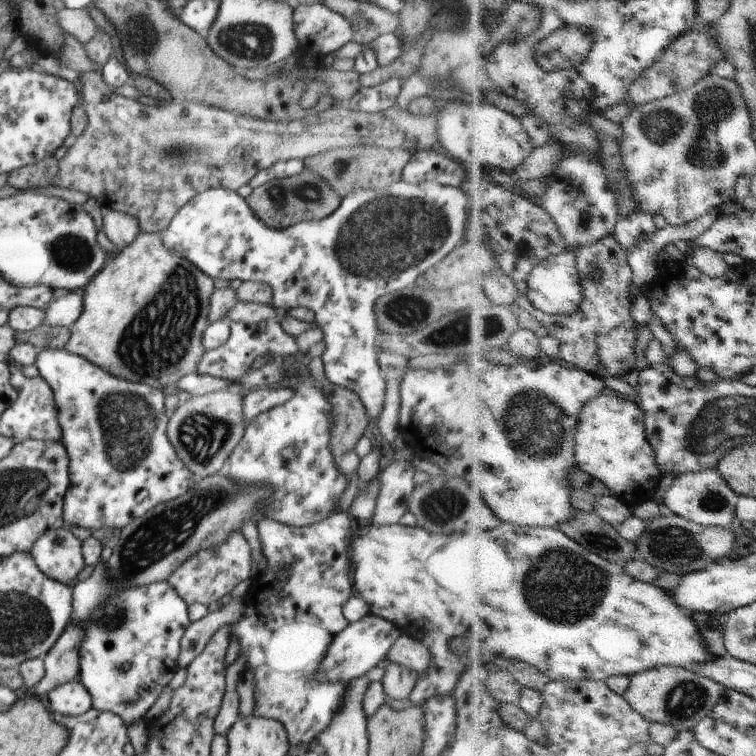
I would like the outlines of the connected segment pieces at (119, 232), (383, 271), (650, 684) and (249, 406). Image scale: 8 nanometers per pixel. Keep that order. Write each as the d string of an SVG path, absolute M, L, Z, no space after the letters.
M104 210L103 232L118 250L129 246L141 233L138 222L127 213Z
M432 181L424 188L424 198L410 198L410 200L402 200L402 198L394 198L394 196L386 196L386 198L374 198L364 202L364 194L360 189L352 190L348 195L343 197L340 207L334 214L330 214L324 220L304 220L298 222L296 225L284 228L274 229L269 228L262 220L259 220L250 206L242 199L236 191L227 189L209 189L194 196L181 210L172 218L168 227L162 232L161 240L163 246L170 252L183 257L188 260L194 267L197 267L201 272L204 272L212 279L230 280L240 279L241 281L253 281L265 283L273 289L273 302L270 304L284 313L295 307L305 307L314 312L316 316L316 323L319 328L324 331L325 352L321 356L324 363L324 369L327 379L334 385L340 385L346 389L352 390L362 402L366 415L369 420L379 420L379 416L384 409L386 396L386 382L383 371L378 362L378 348L374 346L376 333L378 332L377 321L375 316L375 303L378 298L385 296L394 291L400 291L415 285L415 281L424 274L426 270L430 270L434 264L438 264L446 254L449 254L462 244L462 238L466 238L466 216L470 216L470 208L472 202L468 200L470 196L466 196L460 187L452 187L451 185L442 185L437 181Z
M663 665L636 674L625 698L650 723L665 723L674 726L680 733L694 731L720 704L727 692L716 680L702 677L699 673L683 667Z
M275 386L254 389L250 393L244 394L242 396L243 422L247 426L257 415L288 401L293 396L293 392L293 388Z

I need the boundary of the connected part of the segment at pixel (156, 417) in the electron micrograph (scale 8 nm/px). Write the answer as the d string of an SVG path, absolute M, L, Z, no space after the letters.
M64 348L62 349L39 349L35 359L35 366L40 371L40 377L49 384L53 391L53 398L56 402L57 416L61 424L61 442L66 448L69 457L69 478L70 487L67 489L63 499L62 519L64 526L71 528L72 526L84 527L92 532L100 528L124 529L130 522L144 516L150 510L153 510L160 504L174 501L176 498L186 495L188 490L195 486L197 477L181 462L175 452L174 446L170 443L167 436L166 410L164 405L165 394L160 389L153 388L145 383L129 382L109 374L106 370L100 369L98 366L86 361L82 356L70 353Z

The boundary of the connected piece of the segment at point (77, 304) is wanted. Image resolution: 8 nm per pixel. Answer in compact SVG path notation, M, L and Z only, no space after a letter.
M77 289L62 298L53 298L43 310L44 322L52 327L72 327L83 310L83 290Z

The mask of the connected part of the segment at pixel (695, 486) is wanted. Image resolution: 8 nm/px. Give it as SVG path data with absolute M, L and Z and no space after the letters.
M718 469L691 471L678 476L665 494L665 505L672 513L685 517L701 526L732 526L736 521L741 495L730 487Z

